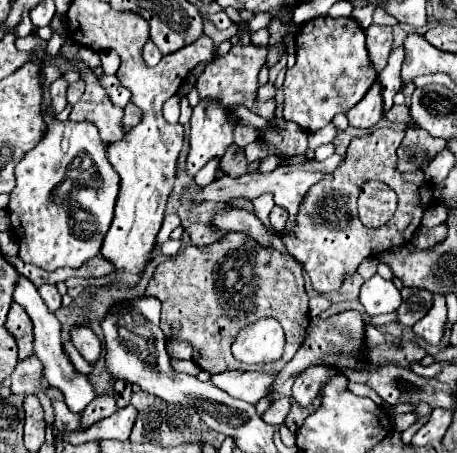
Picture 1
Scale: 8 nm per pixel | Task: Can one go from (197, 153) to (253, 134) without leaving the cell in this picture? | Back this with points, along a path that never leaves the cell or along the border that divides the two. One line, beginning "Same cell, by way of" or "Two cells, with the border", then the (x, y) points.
Two cells, with the border (234, 143), (233, 132), (237, 123)

